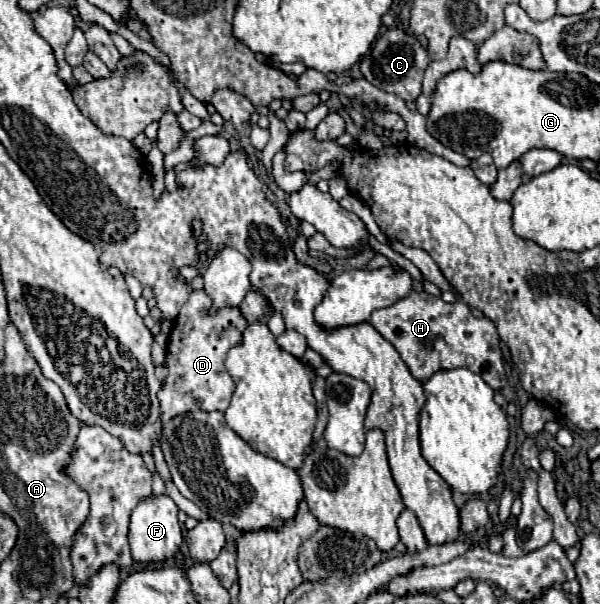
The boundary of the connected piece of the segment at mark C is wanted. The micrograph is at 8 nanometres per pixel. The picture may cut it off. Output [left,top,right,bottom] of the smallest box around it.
[360,27,428,101]

